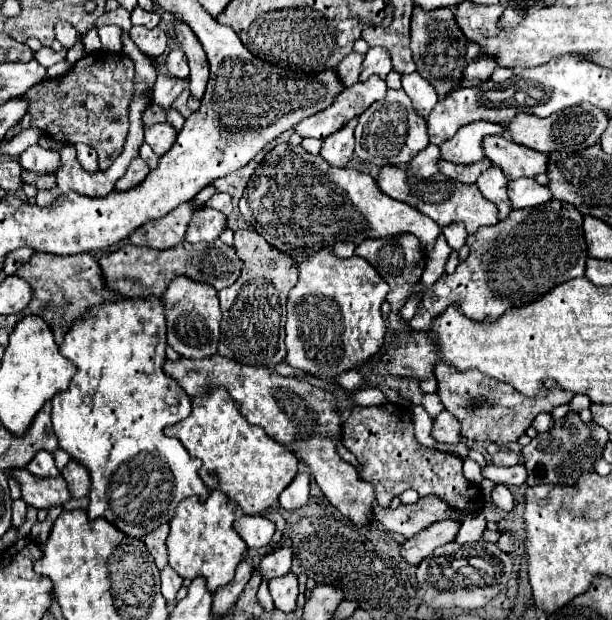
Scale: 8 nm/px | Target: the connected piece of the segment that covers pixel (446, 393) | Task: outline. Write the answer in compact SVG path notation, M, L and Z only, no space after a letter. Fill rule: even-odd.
M437 365L435 377L439 385L437 395L441 397L445 409L461 421L463 437L473 441L493 441L497 445L517 441L539 413L551 413L555 407L569 403L573 397L571 393L557 389L553 379L545 379L545 389L537 397L523 397L511 385L501 385L499 381L477 373L477 369L457 373L455 369L449 369L449 365Z

